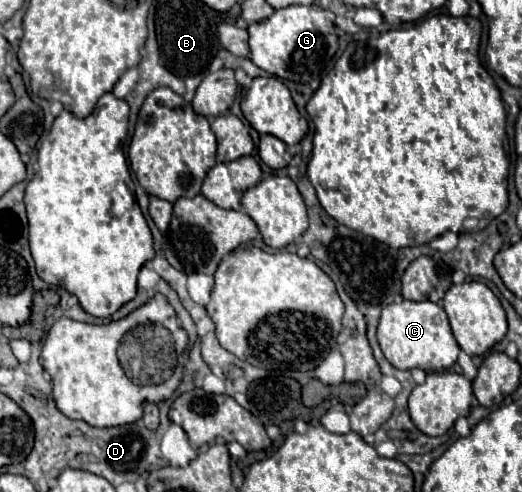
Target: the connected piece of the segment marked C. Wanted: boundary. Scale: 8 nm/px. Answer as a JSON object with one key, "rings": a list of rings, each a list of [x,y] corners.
{"rings":[[[402,300],[402,302],[388,304],[382,310],[376,338],[386,360],[398,370],[422,368],[424,372],[442,372],[448,370],[460,354],[460,346],[452,336],[444,308],[430,300],[424,302]]]}

